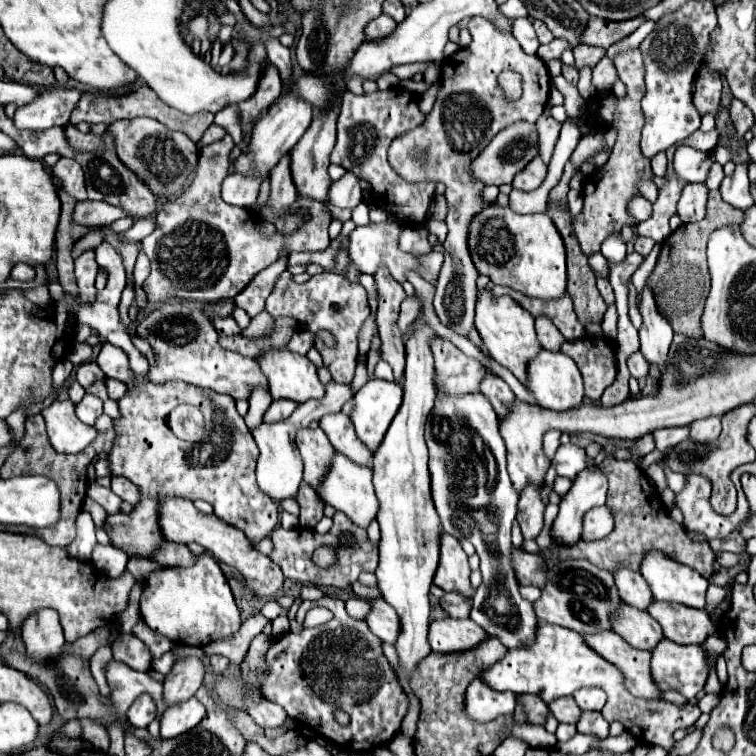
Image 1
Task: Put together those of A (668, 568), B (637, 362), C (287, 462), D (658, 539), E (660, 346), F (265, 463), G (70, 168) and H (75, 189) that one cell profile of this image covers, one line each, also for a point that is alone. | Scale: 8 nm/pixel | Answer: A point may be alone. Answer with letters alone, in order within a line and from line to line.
A
B
C F
D
E
G H

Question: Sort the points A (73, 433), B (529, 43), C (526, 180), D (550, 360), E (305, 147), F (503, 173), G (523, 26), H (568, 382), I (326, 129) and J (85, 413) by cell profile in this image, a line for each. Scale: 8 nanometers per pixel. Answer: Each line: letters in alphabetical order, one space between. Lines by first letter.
A
B G
C
D H
E I
F
J

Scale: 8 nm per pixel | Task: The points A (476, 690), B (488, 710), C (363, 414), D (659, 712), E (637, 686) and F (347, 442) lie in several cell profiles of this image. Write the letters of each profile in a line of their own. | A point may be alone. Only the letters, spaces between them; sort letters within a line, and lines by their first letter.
A B
C
D
E
F

